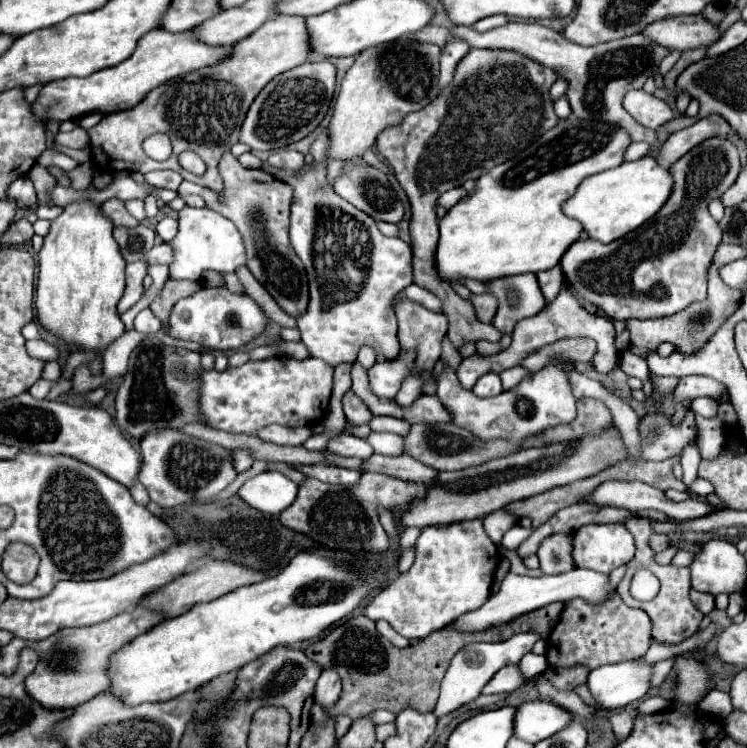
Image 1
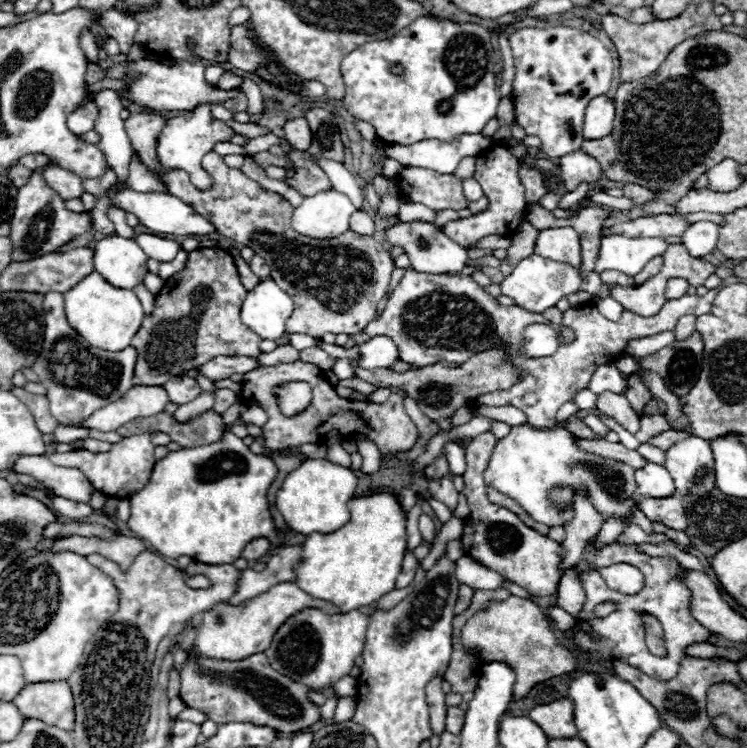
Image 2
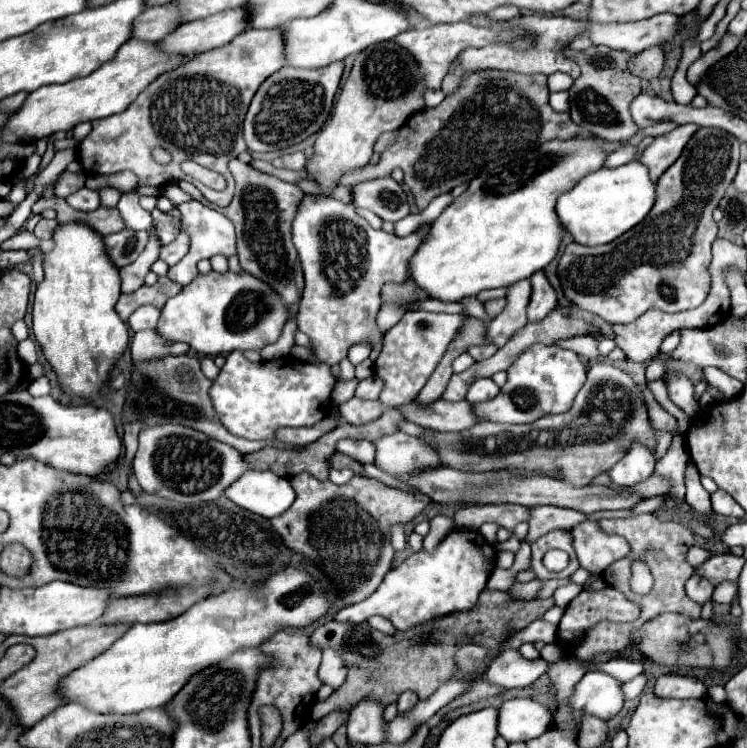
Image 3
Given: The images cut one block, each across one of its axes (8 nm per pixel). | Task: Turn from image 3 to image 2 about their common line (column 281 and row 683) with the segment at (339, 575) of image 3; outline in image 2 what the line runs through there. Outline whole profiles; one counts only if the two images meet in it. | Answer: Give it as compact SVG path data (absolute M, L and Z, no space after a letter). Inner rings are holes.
M510 596L504 602L490 604L484 612L476 614L462 630L462 642L470 650L476 650L476 656L482 662L490 660L506 660L516 670L514 682L514 698L524 698L534 684L544 682L552 676L560 676L564 672L574 670L576 662L570 650L566 650L560 640L552 634L548 616L528 598Z

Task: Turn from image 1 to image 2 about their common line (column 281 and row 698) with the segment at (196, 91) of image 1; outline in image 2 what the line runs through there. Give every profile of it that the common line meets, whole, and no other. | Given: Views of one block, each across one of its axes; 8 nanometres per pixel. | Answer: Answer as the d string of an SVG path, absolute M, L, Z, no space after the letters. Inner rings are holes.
M66 680L26 684L14 702L26 718L38 718L62 730L74 728L74 696Z

